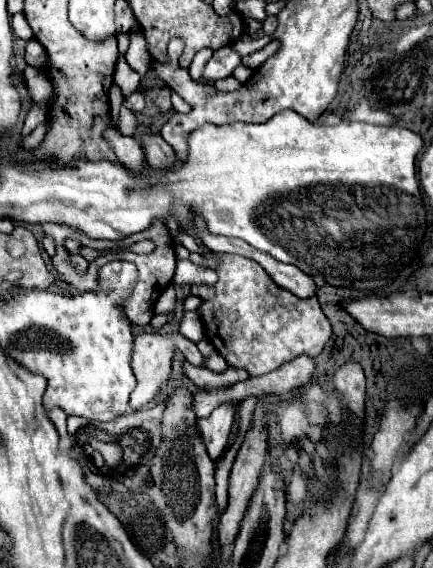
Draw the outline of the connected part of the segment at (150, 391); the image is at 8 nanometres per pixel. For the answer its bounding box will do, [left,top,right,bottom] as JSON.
[129,331,227,409]

